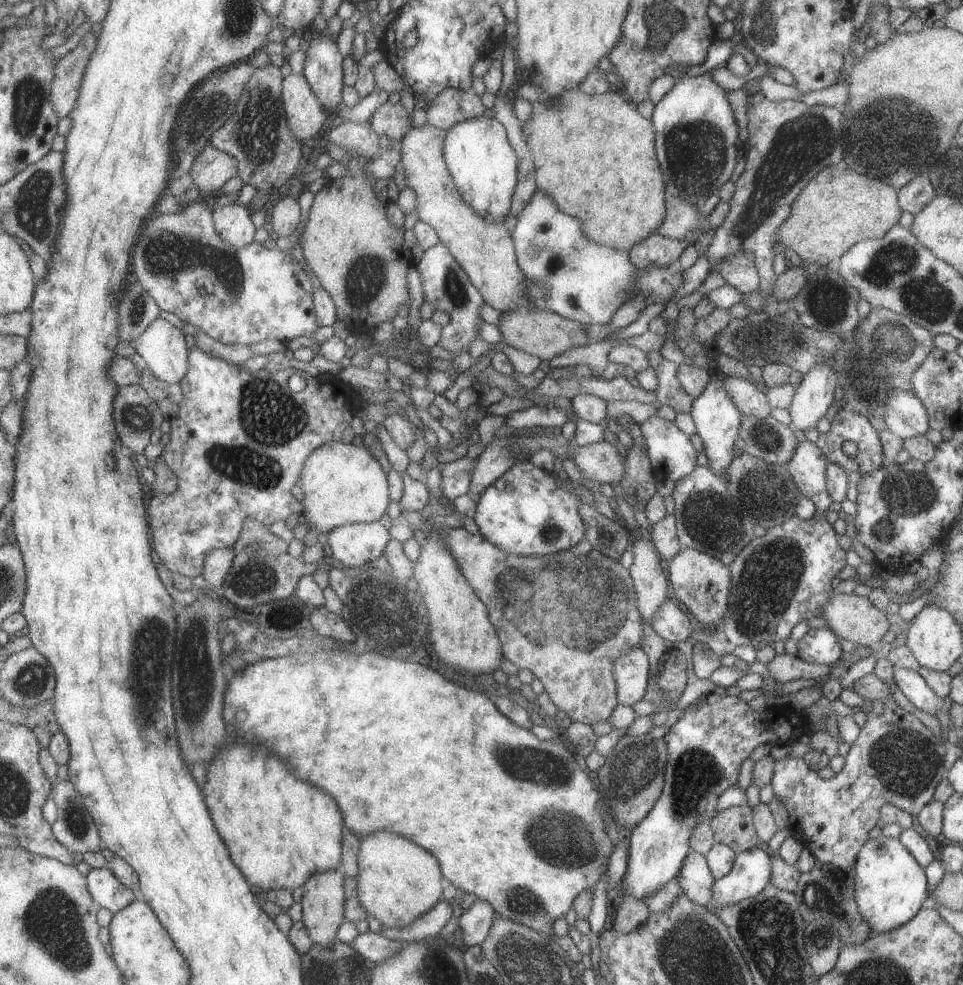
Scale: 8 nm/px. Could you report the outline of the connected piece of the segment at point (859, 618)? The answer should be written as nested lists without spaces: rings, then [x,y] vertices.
[[[834,590],[830,599],[821,607],[820,616],[837,638],[849,640],[857,646],[862,645],[868,648],[879,643],[881,636],[892,628],[887,622],[887,615],[876,609],[866,597],[854,593],[846,595],[839,593],[838,590]]]

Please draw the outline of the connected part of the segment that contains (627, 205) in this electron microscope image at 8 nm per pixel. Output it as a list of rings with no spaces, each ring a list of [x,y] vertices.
[[[580,88],[567,89],[551,102],[540,98],[533,105],[537,112],[531,110],[531,118],[522,127],[536,160],[538,190],[550,196],[563,212],[578,218],[595,244],[628,251],[660,226],[666,208],[664,184],[653,158],[651,122],[641,118],[625,98],[619,106],[619,95],[616,89],[593,96]]]

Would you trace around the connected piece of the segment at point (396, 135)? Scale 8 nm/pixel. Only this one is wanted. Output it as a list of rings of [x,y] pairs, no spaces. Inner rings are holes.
[[[387,101],[371,115],[371,124],[380,136],[387,135],[395,141],[401,141],[411,130],[407,127],[409,126],[409,115],[401,103],[391,104]]]

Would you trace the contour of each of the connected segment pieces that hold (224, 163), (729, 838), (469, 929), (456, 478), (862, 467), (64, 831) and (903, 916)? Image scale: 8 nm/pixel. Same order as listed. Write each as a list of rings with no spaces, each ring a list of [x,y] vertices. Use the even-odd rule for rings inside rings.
[[[208,144],[196,156],[191,174],[202,197],[209,199],[215,197],[231,178],[238,176],[238,168],[237,158]]]
[[[735,805],[715,813],[708,822],[713,840],[731,848],[735,854],[755,847],[758,840],[752,810],[747,805]]]
[[[483,899],[476,902],[459,917],[459,926],[462,929],[460,943],[472,947],[481,945],[491,930],[496,916],[496,910]]]
[[[468,456],[442,466],[441,488],[451,502],[455,502],[460,496],[470,494],[471,479],[475,467],[476,459]]]
[[[841,406],[830,422],[830,429],[826,433],[818,433],[818,437],[814,442],[815,446],[823,453],[827,463],[833,463],[840,466],[847,474],[857,473],[862,475],[878,469],[884,464],[884,456],[882,453],[881,443],[878,432],[873,429],[866,416],[858,412],[848,410]],[[849,440],[856,446],[856,454],[847,456],[841,450],[841,444]]]
[[[56,778],[51,798],[57,806],[57,820],[52,824],[57,840],[77,854],[100,851],[99,827],[73,781]]]
[[[880,835],[874,840],[867,839],[856,854],[854,872],[855,904],[861,918],[869,925],[872,934],[886,933],[904,925],[921,909],[921,903],[928,896],[928,884],[924,870],[896,838]]]

